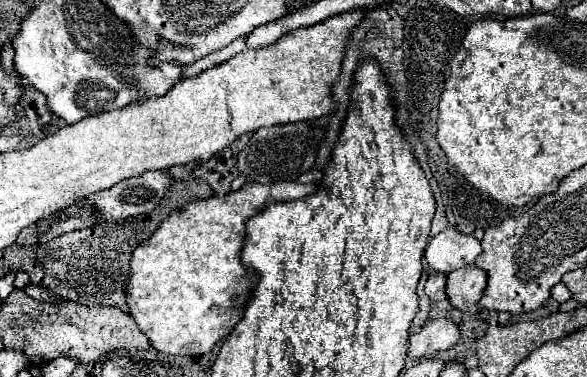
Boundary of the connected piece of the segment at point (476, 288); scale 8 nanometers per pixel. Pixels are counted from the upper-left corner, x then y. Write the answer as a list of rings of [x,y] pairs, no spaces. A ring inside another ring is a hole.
[[[474,264],[450,272],[446,284],[446,294],[450,304],[462,314],[478,314],[482,310],[478,300],[484,296],[486,280],[488,280],[486,272],[476,268]]]

